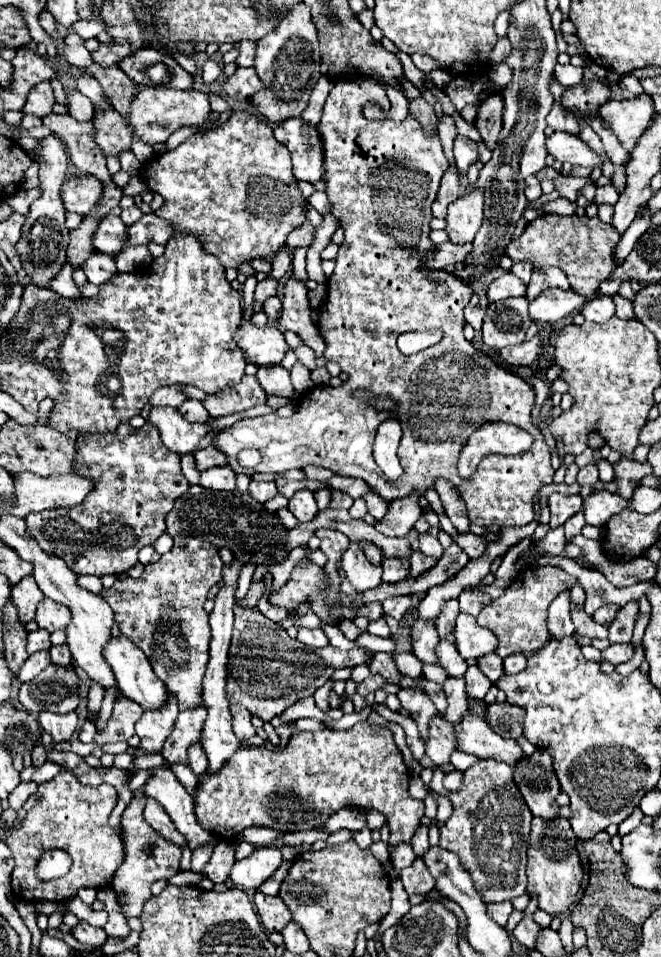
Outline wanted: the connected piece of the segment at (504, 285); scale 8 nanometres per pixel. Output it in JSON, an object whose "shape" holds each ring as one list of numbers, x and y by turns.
{"shape":[[504,272,488,288,490,302,506,300,510,296,524,296,524,294,526,294,526,284,522,284,522,280,518,280,518,276,514,276,512,272]]}

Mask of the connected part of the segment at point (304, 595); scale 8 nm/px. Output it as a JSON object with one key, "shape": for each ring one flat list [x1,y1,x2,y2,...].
{"shape":[[304,558,292,572,290,580,286,586,268,596,268,602,274,606,282,606,286,610,296,608,300,602,310,600,312,602,312,612,322,620,328,622,328,608,322,598,322,590,326,586,326,580,322,576,322,568,312,564,308,558]]}

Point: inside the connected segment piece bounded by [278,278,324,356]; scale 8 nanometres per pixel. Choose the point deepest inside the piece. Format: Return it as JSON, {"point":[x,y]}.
{"point":[295,307]}

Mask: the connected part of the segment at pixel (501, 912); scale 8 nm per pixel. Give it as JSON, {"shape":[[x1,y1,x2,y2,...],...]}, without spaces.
{"shape":[[508,900,498,902,498,904,488,904,488,916,502,928,506,926,510,912,512,912,512,902,508,902]]}

